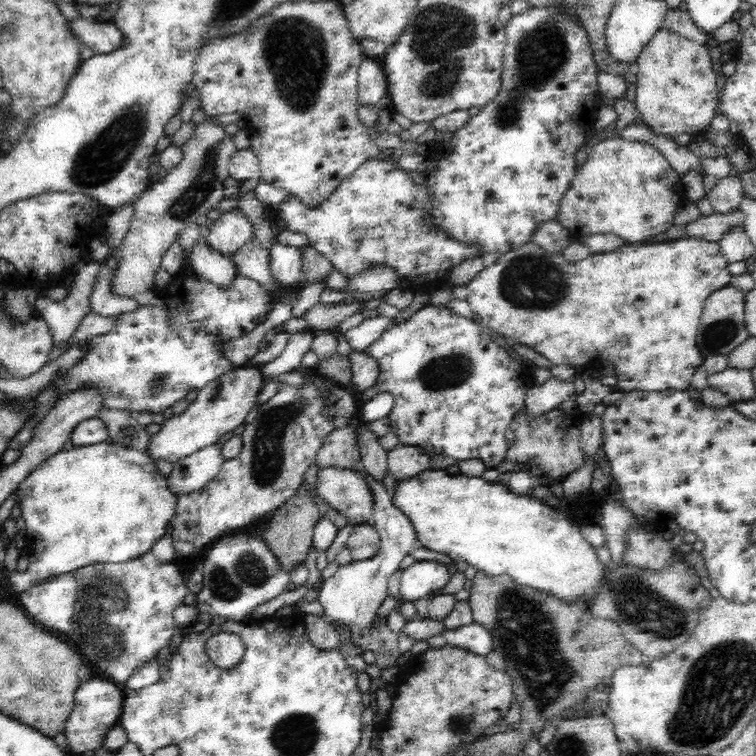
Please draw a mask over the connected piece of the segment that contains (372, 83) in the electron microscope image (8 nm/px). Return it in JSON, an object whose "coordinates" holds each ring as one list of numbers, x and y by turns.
{"coordinates":[[364,58,361,62,358,77,358,106,376,105,382,96,388,95,386,73,384,73,382,66,381,58]]}

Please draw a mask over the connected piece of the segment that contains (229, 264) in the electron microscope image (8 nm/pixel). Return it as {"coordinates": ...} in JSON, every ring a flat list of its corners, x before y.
{"coordinates":[[205,241,191,250,189,260,199,276,218,287,228,286,238,275,234,261,208,246]]}

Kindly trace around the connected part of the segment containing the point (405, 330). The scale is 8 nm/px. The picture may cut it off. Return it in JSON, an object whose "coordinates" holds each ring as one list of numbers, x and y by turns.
{"coordinates":[[427,304,408,320,388,327,365,351,378,361,379,375,369,389,362,391,360,398,368,402,382,392,394,397,387,417,390,431,398,436,400,444,423,448,431,457,444,454,456,461,484,456,490,469,504,462,508,446,506,430,522,408,526,391,532,385,531,366,514,360,484,331,482,324,462,317,448,307]]}

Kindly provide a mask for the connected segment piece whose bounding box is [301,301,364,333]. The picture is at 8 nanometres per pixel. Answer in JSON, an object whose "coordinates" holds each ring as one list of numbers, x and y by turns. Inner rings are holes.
{"coordinates":[[321,301,314,304,301,318,306,320,304,332,318,332,318,330,333,331,344,322,348,316,352,316,355,312,361,312,364,303,348,302,335,305,326,305]]}

